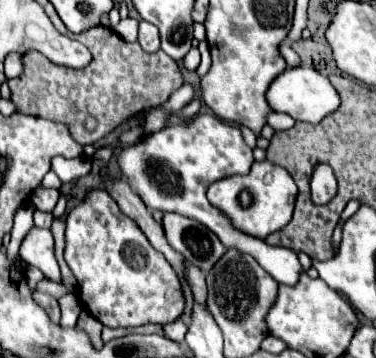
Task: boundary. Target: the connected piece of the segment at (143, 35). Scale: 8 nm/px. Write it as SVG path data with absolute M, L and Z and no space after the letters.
M142 20L140 30L138 30L138 44L144 48L144 52L156 52L160 48L158 28L154 24L148 24Z

